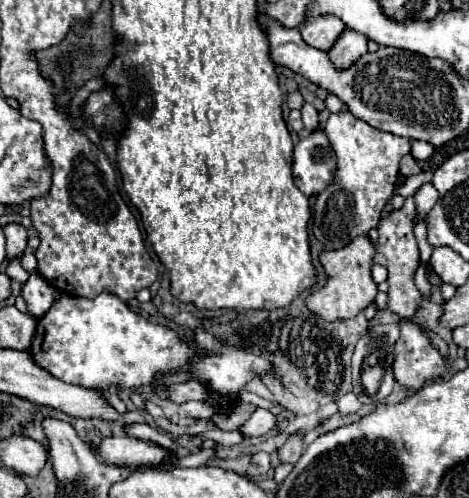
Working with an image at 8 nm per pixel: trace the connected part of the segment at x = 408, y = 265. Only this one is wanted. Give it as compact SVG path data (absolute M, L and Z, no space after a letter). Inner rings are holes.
M407 197L403 209L393 211L389 217L379 221L379 241L377 241L377 253L373 257L375 263L387 267L389 271L389 309L397 313L399 317L411 317L421 301L421 293L415 287L415 271L419 267L419 249L413 235L413 223L415 223L415 203L413 197Z

